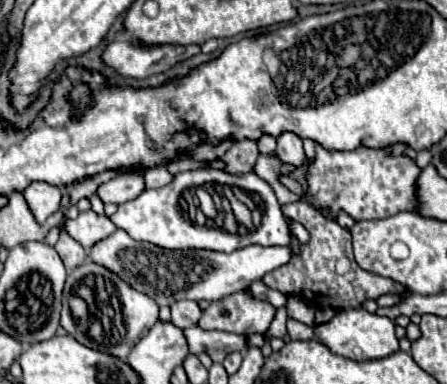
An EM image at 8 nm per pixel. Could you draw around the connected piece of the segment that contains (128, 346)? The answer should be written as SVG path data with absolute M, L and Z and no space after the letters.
M84 262L82 266L78 266L76 270L72 270L68 274L68 280L66 280L66 286L64 286L64 298L62 298L62 328L74 336L80 344L84 346L90 346L92 350L98 350L98 352L104 352L104 354L110 354L110 356L116 356L120 360L126 358L126 354L130 354L130 350L136 346L136 342L140 338L144 338L148 334L148 330L158 322L158 304L152 300L152 298L146 298L146 294L138 292L138 290L130 290L130 286L126 286L126 282L122 282L116 274L110 274L108 272L108 278L112 280L114 284L114 290L116 290L116 296L120 300L120 306L122 306L122 316L112 316L108 318L108 328L100 328L100 330L88 330L86 328L86 318L74 318L72 314L72 308L70 308L70 300L72 300L72 286L82 282L84 280L84 272L92 272L96 270L98 264L94 262Z

